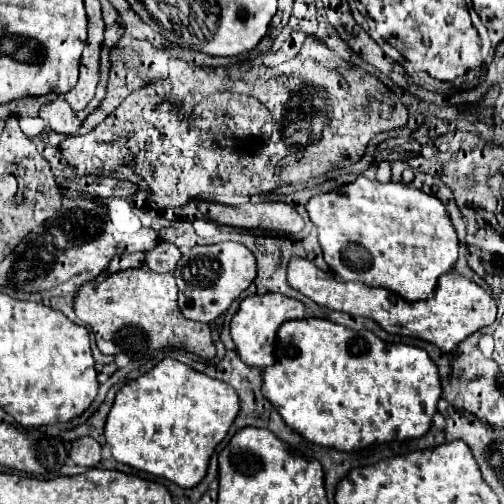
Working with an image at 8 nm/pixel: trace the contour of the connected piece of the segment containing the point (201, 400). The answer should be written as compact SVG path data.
M164 358L154 370L118 390L106 422L112 456L136 470L194 488L208 470L208 460L238 416L236 390L186 364Z

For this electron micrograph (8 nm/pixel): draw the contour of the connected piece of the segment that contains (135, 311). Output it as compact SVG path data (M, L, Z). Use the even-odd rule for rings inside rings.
M132 268L132 270L116 272L112 276L98 276L96 280L84 282L76 292L74 312L82 324L92 328L96 346L100 348L102 354L112 354L112 356L126 354L128 358L136 358L138 354L144 354L150 350L174 346L174 348L192 352L196 356L202 356L206 360L214 358L216 348L214 348L208 324L200 324L200 322L184 318L176 300L178 300L178 286L172 274L156 274L148 268Z

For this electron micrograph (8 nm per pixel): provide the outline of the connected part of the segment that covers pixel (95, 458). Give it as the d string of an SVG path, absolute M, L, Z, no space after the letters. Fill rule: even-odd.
M84 436L72 442L70 458L82 468L94 468L102 460L102 446L94 438Z

